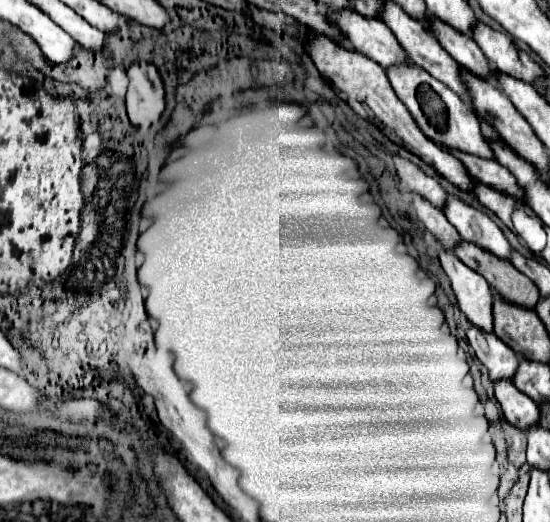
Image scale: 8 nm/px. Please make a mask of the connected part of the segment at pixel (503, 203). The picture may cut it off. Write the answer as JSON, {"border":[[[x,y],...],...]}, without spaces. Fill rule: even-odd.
{"border":[[[479,186],[475,188],[475,194],[477,194],[477,200],[491,212],[495,212],[499,216],[499,220],[513,230],[513,224],[511,224],[511,214],[513,210],[517,208],[517,202],[513,202],[511,198],[495,192],[495,190],[489,190],[489,186]]]}

